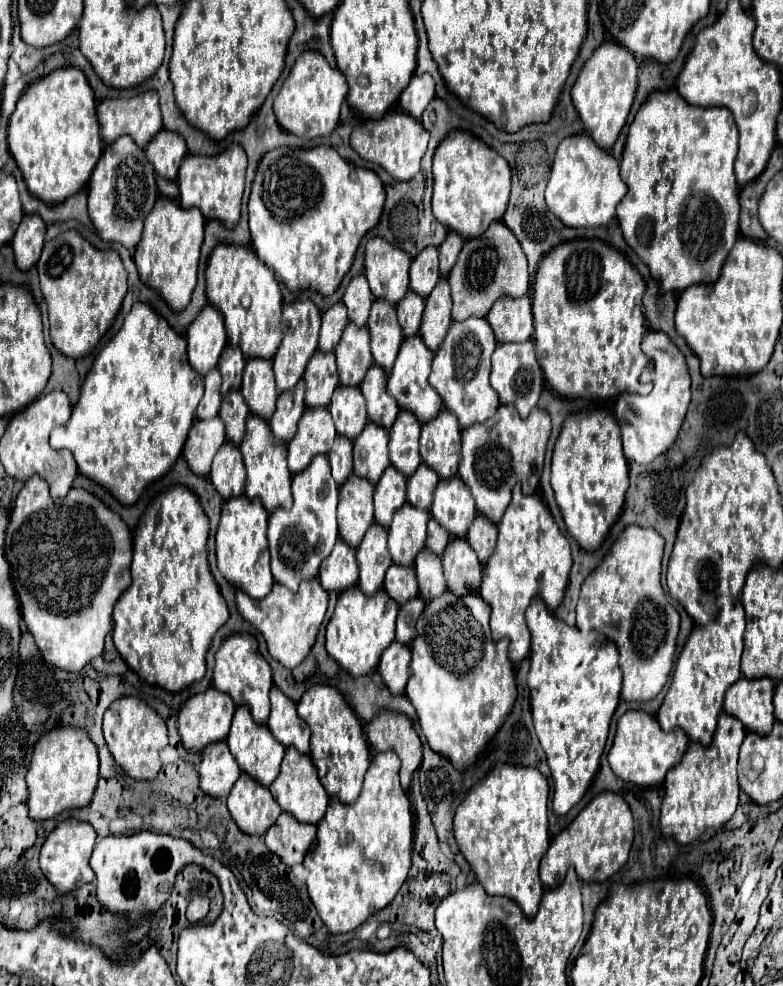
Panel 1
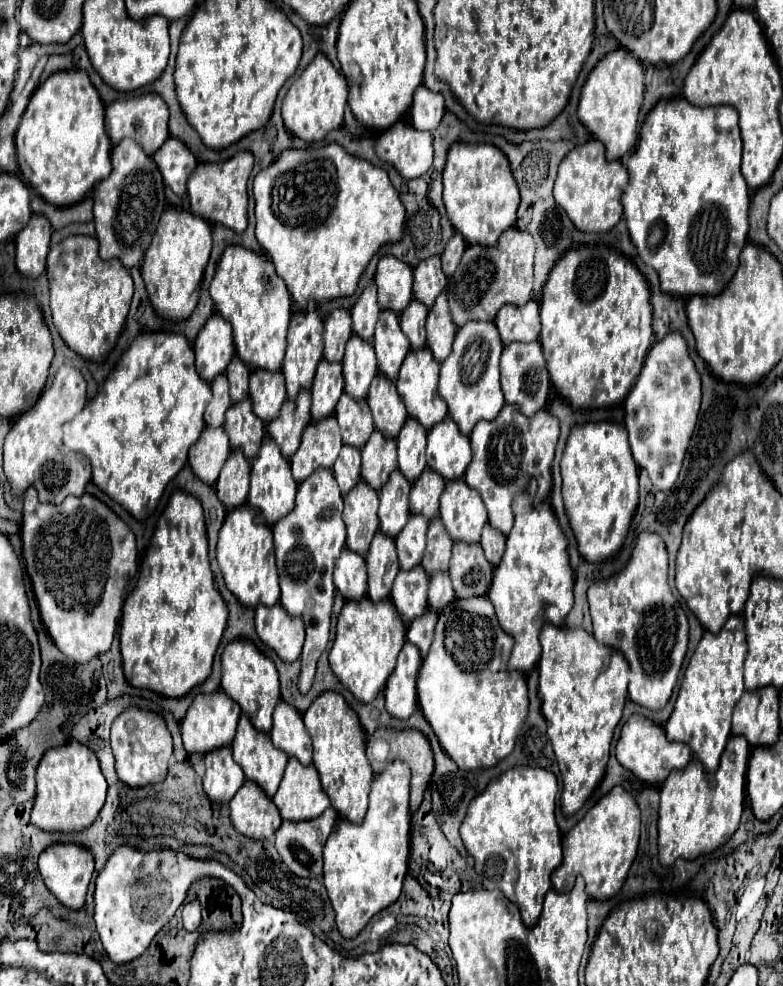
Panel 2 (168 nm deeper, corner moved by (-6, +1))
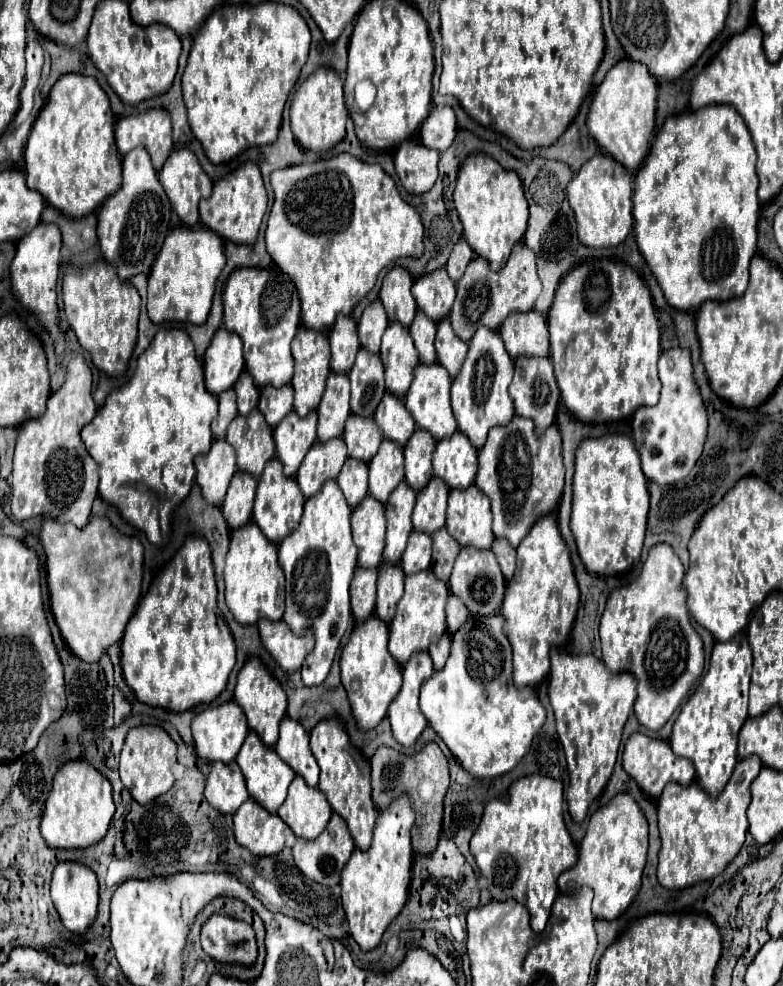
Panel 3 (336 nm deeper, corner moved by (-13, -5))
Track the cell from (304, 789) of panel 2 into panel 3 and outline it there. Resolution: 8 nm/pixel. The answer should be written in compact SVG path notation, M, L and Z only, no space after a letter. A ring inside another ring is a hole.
M296 777L288 789L288 797L278 809L278 817L294 831L298 839L316 839L330 821L332 807L318 787L308 787L302 777Z

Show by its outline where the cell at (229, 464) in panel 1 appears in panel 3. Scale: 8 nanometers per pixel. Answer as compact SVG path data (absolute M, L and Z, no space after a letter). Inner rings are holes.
M238 471L230 481L226 499L222 503L222 515L230 529L238 529L250 523L254 493L256 493L256 479L250 473Z

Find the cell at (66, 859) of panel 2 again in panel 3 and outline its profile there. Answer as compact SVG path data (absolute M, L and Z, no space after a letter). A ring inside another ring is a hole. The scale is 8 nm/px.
M60 863L54 869L50 893L52 893L54 907L56 907L56 911L62 919L62 925L74 935L84 935L92 927L92 923L96 919L96 909L98 909L98 879L96 879L96 873L82 863Z

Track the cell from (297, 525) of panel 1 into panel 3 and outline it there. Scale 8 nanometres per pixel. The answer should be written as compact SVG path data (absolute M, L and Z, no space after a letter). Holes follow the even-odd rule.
M330 481L318 495L306 499L298 529L278 545L278 565L286 575L284 621L296 635L302 635L306 629L314 635L314 647L300 669L306 687L314 687L326 679L340 639L352 621L348 589L356 569L356 545L350 533L350 513L338 483Z

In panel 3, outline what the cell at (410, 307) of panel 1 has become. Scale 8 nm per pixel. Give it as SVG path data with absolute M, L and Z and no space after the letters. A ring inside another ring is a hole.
M418 311L412 325L410 325L410 335L414 339L418 353L420 353L420 361L422 363L436 363L436 349L434 349L436 323Z

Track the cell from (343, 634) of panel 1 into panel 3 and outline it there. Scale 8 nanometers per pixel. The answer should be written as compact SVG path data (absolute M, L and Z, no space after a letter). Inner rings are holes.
M372 615L368 621L358 623L354 627L350 641L342 651L342 659L340 659L342 683L348 693L348 701L356 725L362 731L374 729L386 717L386 711L402 685L402 669L390 659L386 639L388 639L388 625L376 615Z

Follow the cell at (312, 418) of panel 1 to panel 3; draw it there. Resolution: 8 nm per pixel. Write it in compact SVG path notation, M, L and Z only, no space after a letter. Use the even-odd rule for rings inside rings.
M342 437L330 439L326 443L314 443L296 475L296 483L302 495L308 499L310 495L316 495L328 479L336 479L342 471L344 461L346 443L342 443Z

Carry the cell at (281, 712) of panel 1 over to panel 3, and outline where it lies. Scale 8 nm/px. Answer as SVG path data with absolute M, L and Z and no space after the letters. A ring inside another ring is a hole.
M284 717L280 723L280 739L276 743L276 753L300 775L310 787L318 783L318 763L308 745L308 733L290 717Z

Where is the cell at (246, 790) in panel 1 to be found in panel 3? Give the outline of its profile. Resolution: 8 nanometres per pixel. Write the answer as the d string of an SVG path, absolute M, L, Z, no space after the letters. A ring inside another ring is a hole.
M254 799L244 801L234 813L234 837L254 855L276 855L282 851L286 835L290 835L290 827Z

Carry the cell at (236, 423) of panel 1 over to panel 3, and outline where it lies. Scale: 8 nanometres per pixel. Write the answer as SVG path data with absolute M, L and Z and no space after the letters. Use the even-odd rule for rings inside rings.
M258 409L248 417L234 417L228 427L226 441L236 451L238 469L254 475L256 479L262 475L264 465L276 455L272 429L266 425L264 415Z

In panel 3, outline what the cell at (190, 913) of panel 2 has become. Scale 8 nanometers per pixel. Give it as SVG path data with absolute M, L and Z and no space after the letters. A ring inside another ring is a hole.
M212 915L202 927L200 941L202 949L220 963L252 967L258 959L254 927L228 915Z

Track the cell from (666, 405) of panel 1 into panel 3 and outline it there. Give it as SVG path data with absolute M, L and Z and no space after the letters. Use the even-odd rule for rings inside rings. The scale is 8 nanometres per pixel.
M670 349L660 355L658 373L662 379L660 401L654 407L640 407L632 421L634 445L642 459L642 471L650 481L670 485L684 479L702 455L708 435L706 409L696 387L688 349Z

